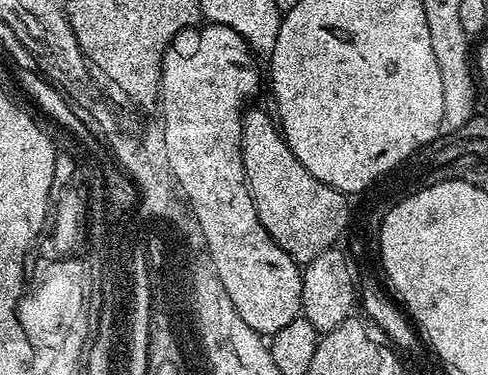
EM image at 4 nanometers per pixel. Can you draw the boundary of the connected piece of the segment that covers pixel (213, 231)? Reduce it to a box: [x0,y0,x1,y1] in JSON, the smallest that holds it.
[159,22,303,337]

